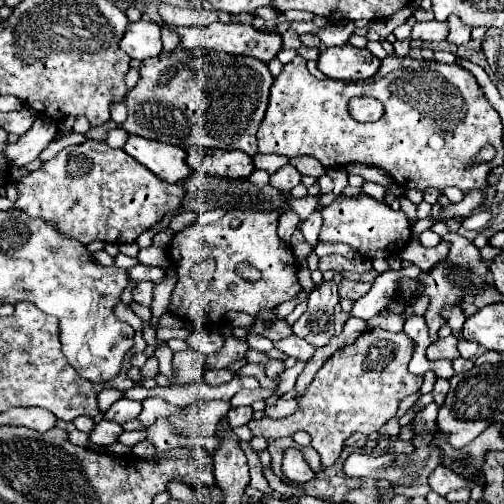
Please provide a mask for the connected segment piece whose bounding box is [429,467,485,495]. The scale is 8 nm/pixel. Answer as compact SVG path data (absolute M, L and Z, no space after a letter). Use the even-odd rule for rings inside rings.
M437 467L431 475L429 475L429 487L439 493L439 495L447 495L453 489L461 489L461 487L468 487L473 489L476 486L485 483L485 476L482 471L479 471L479 478L477 481L468 481L461 479L459 475L455 475L451 469L447 467Z

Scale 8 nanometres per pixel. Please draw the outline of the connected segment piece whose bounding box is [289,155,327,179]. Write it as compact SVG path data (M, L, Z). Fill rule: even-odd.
M308 155L297 156L290 159L289 163L293 165L303 176L315 177L319 179L327 171L317 159Z

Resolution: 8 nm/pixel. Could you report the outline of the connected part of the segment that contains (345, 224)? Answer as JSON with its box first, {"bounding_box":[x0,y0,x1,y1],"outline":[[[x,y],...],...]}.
{"bounding_box":[319,195,411,259],"outline":[[[337,195],[329,207],[321,209],[321,215],[323,215],[323,227],[319,233],[319,241],[347,243],[367,259],[387,257],[391,253],[397,253],[411,239],[411,225],[405,213],[393,211],[387,203],[379,203],[367,195],[355,195],[355,197]]]}

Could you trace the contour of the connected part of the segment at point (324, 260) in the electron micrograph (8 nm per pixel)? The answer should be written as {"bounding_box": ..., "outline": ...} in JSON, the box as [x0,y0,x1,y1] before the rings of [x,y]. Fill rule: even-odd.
{"bounding_box":[319,255,351,273],"outline":[[[327,255],[327,257],[321,257],[321,259],[319,259],[319,269],[321,269],[323,273],[329,271],[329,269],[333,269],[333,271],[337,271],[337,273],[343,273],[343,271],[349,269],[349,265],[351,265],[351,261],[347,261],[347,259],[341,257],[341,255]]]}

